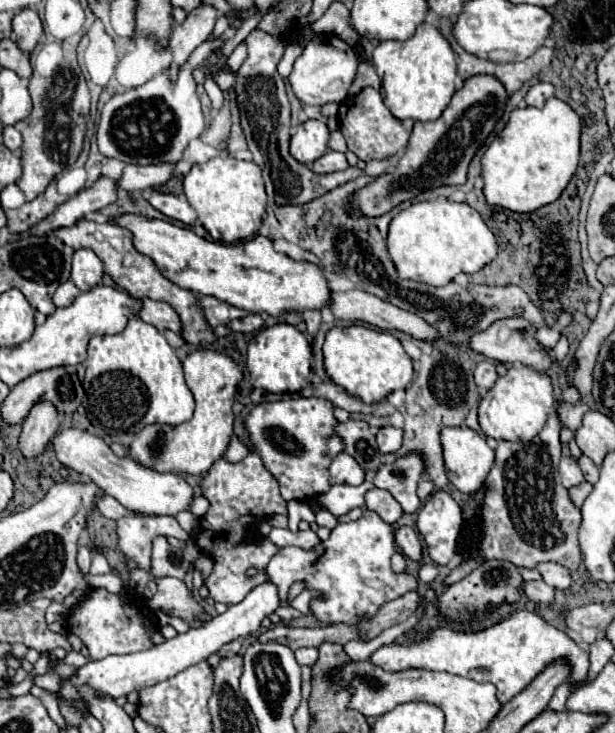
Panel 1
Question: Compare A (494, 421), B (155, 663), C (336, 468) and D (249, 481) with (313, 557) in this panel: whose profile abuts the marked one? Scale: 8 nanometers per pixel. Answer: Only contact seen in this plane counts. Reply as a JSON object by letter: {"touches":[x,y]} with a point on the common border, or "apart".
{"A":"apart","B":{"touches":[277,590]},"C":"apart","D":{"touches":[268,563]}}

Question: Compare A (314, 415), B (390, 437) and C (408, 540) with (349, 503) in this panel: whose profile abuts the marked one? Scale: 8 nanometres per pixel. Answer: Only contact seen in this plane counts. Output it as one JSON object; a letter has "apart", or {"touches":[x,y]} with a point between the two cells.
{"A":{"touches":[323,492]},"B":"apart","C":"apart"}

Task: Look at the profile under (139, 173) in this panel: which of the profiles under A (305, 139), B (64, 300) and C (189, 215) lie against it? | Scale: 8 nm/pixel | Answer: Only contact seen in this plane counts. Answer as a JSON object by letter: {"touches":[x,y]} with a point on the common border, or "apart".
{"A":"apart","B":"apart","C":{"touches":[149,188]}}

